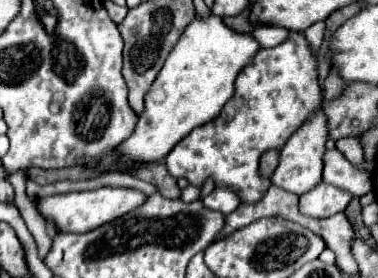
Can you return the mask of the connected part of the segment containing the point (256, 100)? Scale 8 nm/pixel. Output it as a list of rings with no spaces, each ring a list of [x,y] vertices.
[[[290,32],[290,40],[286,40],[284,44],[274,48],[260,48],[250,64],[240,70],[236,78],[236,92],[224,104],[222,112],[214,120],[194,128],[172,148],[172,152],[166,156],[168,172],[174,178],[186,178],[196,188],[202,188],[204,182],[212,178],[216,188],[232,188],[242,204],[260,202],[262,194],[266,194],[266,190],[272,186],[270,178],[264,178],[260,174],[262,154],[268,150],[282,150],[290,134],[294,134],[294,130],[298,130],[306,120],[320,112],[320,104],[322,90],[318,86],[316,74],[316,52],[310,50],[302,32]]]

